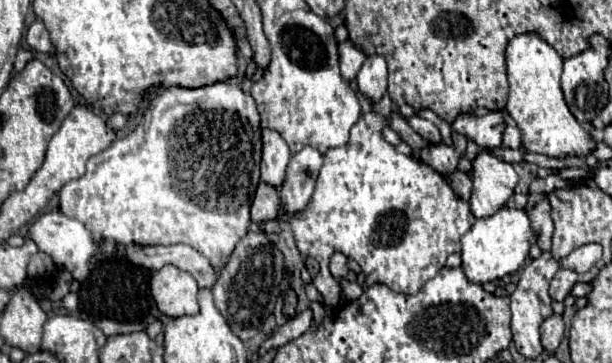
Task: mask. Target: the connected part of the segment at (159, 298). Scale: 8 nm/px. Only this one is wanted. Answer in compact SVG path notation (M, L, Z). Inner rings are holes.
M165 265L151 275L151 295L157 301L159 311L169 317L197 313L197 293L199 285L193 275L177 269L175 265Z

